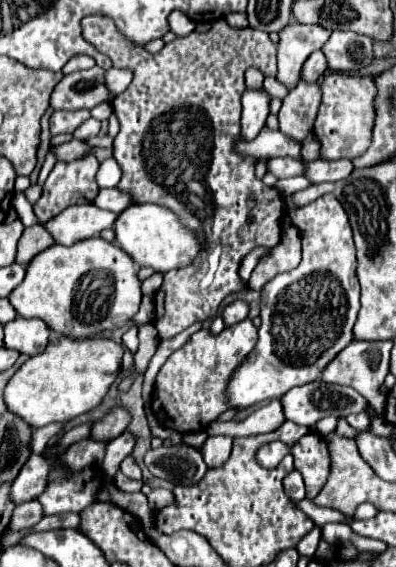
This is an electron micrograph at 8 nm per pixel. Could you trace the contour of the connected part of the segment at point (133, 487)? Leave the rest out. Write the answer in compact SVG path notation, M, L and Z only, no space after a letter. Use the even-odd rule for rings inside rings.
M118 471L118 473L114 475L114 485L116 485L120 491L124 491L124 493L134 493L134 491L140 491L142 481L132 481L132 479L124 477L124 473Z

